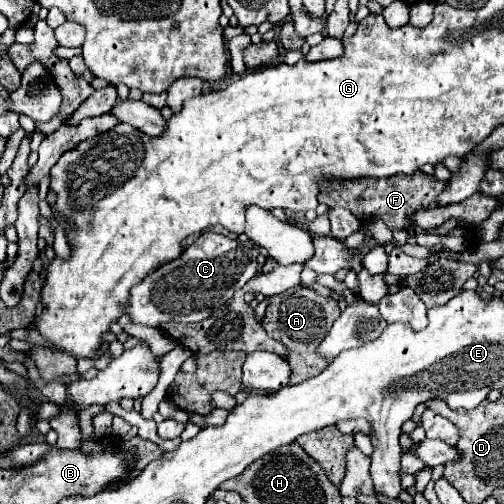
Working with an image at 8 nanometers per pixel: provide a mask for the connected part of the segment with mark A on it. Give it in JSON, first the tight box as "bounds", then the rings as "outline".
{"bounds":[262,284,340,386],"outline":[[[302,284],[290,288],[282,294],[270,296],[268,300],[270,302],[266,308],[266,316],[262,318],[262,326],[268,332],[268,336],[280,340],[288,348],[286,360],[288,360],[290,370],[292,370],[288,384],[290,386],[300,384],[306,378],[320,374],[328,366],[328,362],[316,354],[316,346],[324,338],[324,334],[328,332],[332,322],[340,316],[338,302],[334,298],[324,298],[324,296],[316,294],[312,288],[306,288]]]}

